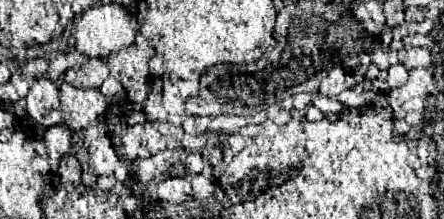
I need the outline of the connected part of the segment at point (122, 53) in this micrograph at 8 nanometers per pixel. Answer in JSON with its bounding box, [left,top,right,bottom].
[106,46,152,90]

